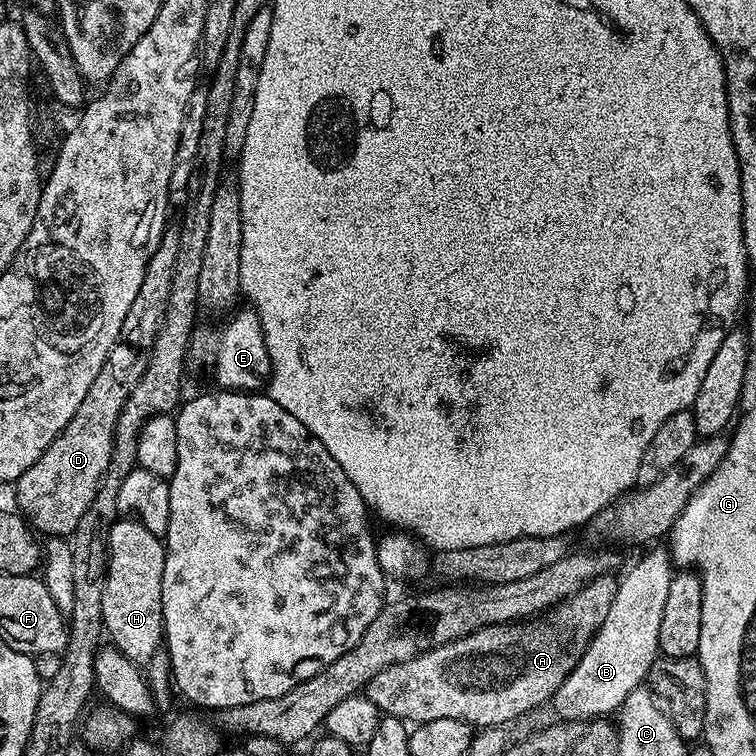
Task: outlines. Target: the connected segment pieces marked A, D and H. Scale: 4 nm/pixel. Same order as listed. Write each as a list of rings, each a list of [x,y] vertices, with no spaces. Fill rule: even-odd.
[[[612,574],[594,577],[584,588],[549,611],[546,616],[548,621],[545,624],[532,624],[534,622],[487,624],[457,640],[437,643],[429,652],[421,651],[409,661],[402,661],[374,674],[374,678],[366,687],[368,700],[374,702],[374,706],[379,708],[384,716],[397,716],[399,720],[405,722],[423,722],[449,716],[455,720],[472,722],[484,720],[480,722],[487,722],[492,726],[511,725],[511,720],[534,711],[539,704],[547,705],[552,695],[560,689],[564,679],[570,675],[573,666],[580,661],[580,656],[588,648],[592,635],[600,629],[602,622],[606,622],[606,613],[610,610],[610,602],[614,602],[617,583],[617,577]],[[486,660],[498,662],[496,672],[503,676],[506,682],[498,685],[493,692],[485,694],[484,700],[488,704],[479,704],[476,700],[468,700],[468,672],[473,670],[474,664],[478,668],[482,667]]]
[[[117,342],[112,347],[106,362],[102,362],[102,370],[98,370],[98,378],[94,378],[86,398],[82,398],[82,406],[78,406],[62,434],[46,446],[42,458],[38,458],[30,470],[16,479],[15,507],[37,533],[45,532],[45,537],[68,538],[73,535],[79,519],[94,502],[101,481],[108,472],[115,449],[118,416],[148,365],[145,345],[143,348],[140,344],[124,343]]]
[[[127,518],[117,519],[115,524],[108,532],[107,539],[107,569],[104,577],[104,589],[102,590],[102,620],[103,631],[110,639],[111,647],[117,648],[120,653],[132,664],[137,666],[146,666],[152,660],[155,652],[161,651],[164,644],[164,607],[162,606],[162,570],[164,569],[164,541],[159,536],[150,534],[146,526],[142,526],[137,520]]]

